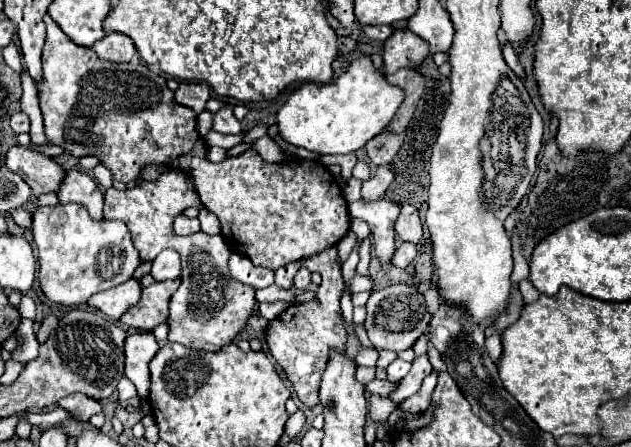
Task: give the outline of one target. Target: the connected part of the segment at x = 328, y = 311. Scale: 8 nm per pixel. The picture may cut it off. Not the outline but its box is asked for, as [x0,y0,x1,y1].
[267,246,347,408]

